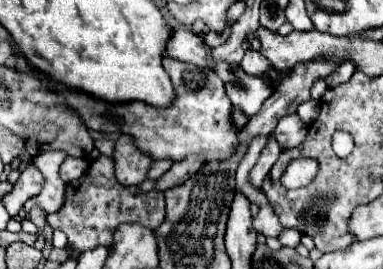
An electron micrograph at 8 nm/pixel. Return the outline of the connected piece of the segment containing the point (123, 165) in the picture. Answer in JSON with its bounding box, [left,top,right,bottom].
[114,135,152,185]

